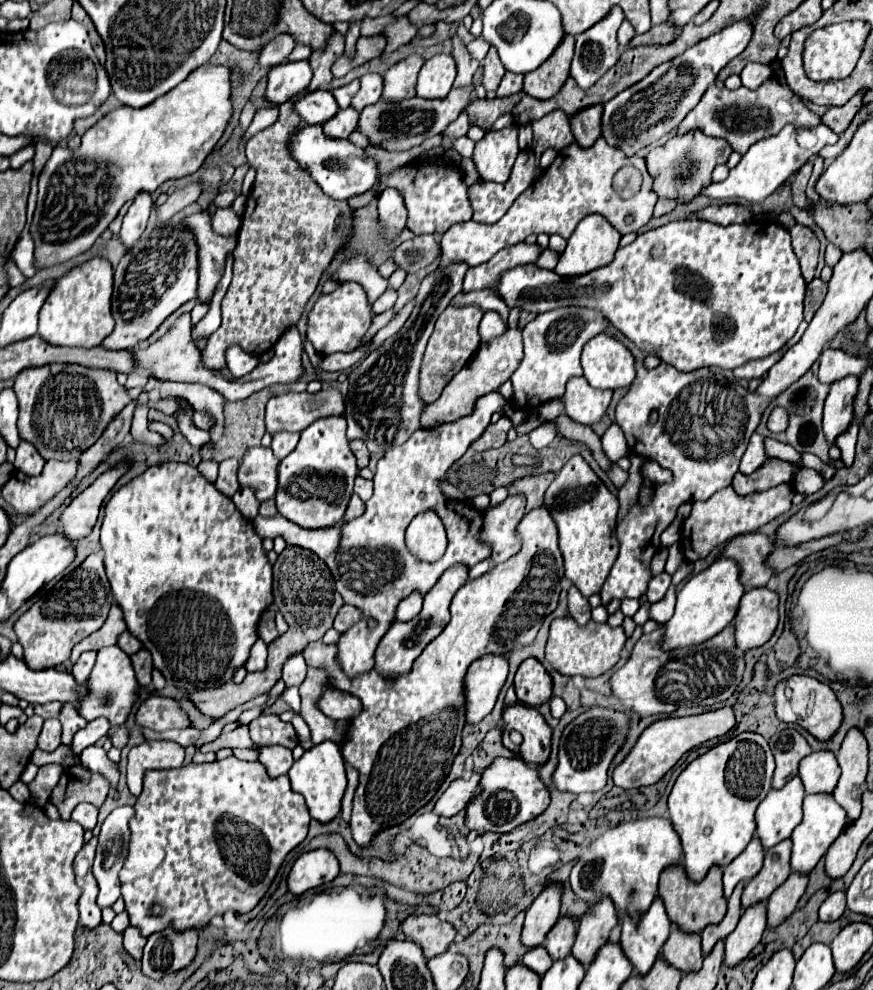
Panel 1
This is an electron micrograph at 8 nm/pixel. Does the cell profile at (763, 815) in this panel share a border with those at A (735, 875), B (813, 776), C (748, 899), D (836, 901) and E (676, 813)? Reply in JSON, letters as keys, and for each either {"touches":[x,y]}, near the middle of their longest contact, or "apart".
{"A":{"touches":[760,842]},"B":{"touches":[801,784]},"C":{"touches":[777,843]},"D":"apart","E":{"touches":[755,812]}}

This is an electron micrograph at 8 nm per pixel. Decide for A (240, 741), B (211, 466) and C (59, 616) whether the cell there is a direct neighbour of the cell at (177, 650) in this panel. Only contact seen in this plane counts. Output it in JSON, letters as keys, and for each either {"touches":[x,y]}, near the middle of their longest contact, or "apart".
{"A":"apart","B":{"touches":[203,474]},"C":{"touches":[107,577]}}

